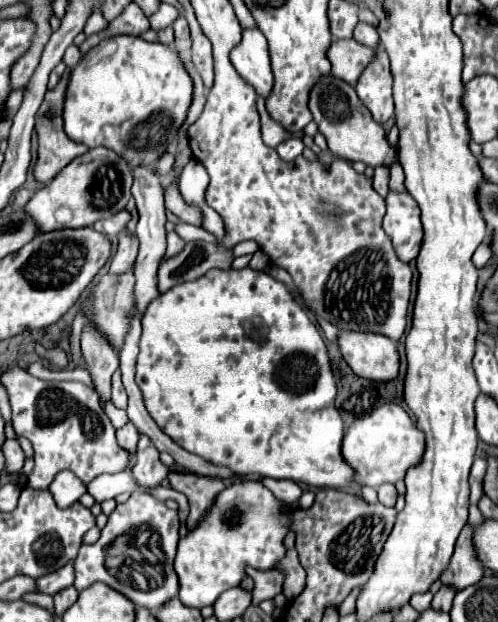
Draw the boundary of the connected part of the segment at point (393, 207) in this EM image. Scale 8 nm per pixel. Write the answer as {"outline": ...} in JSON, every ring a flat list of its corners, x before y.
{"outline":[[388,193,382,227,386,235,392,239,396,255,404,263,414,261,422,243,422,223,420,209,410,193]]}

